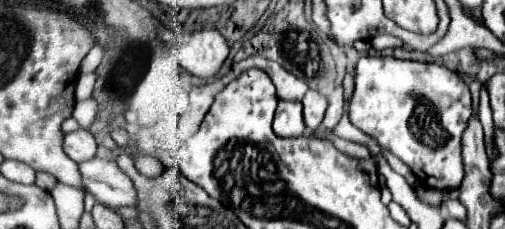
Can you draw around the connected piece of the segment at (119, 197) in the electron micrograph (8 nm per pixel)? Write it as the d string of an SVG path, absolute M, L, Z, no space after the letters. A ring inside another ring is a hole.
M88 159L78 165L82 175L82 185L88 189L100 203L108 207L134 205L136 191L132 181L118 169L114 161L108 159Z

